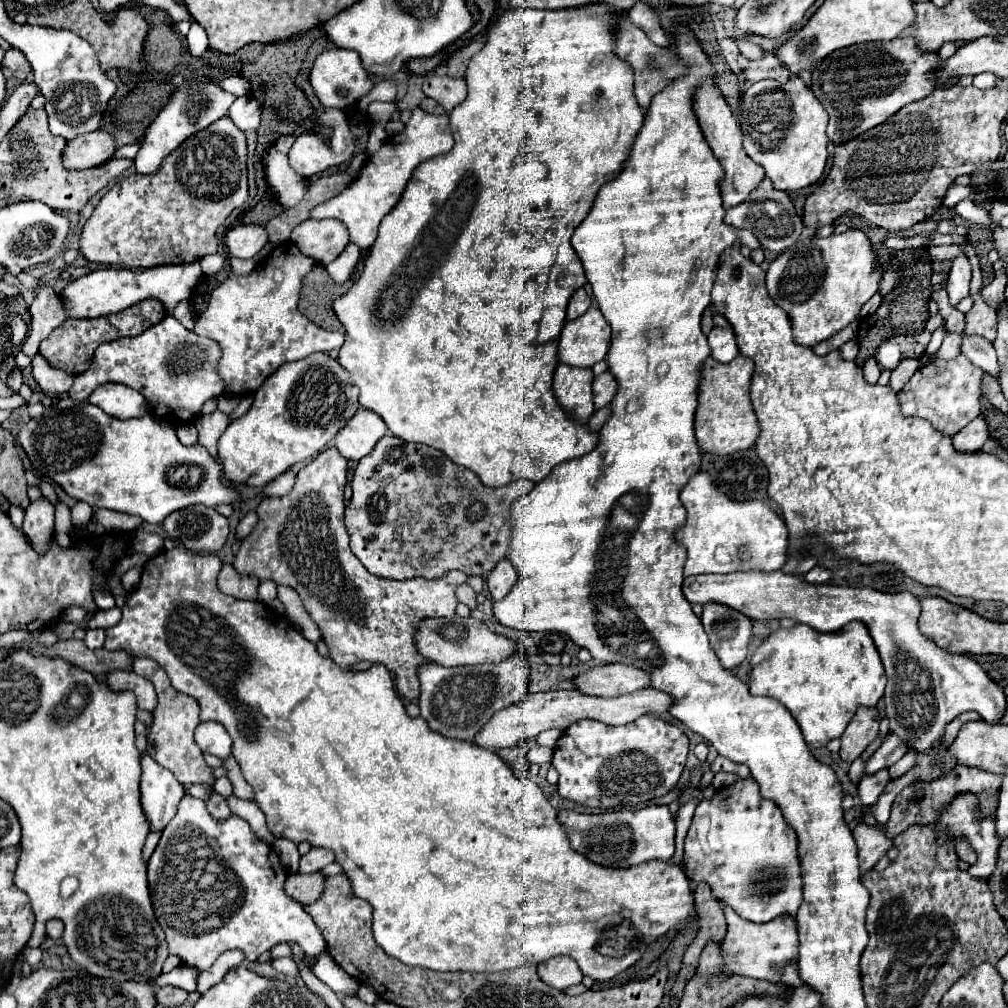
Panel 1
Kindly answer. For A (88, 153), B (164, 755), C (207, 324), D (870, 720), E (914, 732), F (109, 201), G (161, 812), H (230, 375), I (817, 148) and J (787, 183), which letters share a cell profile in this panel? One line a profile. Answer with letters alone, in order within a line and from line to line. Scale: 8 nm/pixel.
A
B
C H
D
E
F
G
I J

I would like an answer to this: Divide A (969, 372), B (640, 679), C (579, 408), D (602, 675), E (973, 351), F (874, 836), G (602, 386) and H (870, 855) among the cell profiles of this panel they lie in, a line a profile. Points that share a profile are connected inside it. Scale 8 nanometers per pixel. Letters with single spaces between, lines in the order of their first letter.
A
B D
C
E
F H
G

